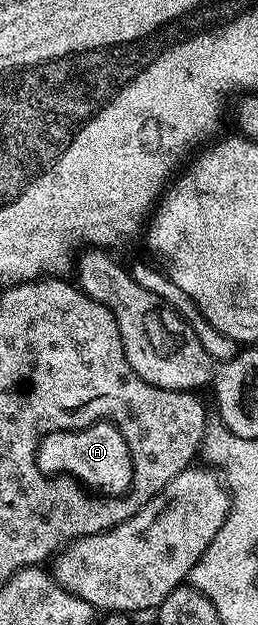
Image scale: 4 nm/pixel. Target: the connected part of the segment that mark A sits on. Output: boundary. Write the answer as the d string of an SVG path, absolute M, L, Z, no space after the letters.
M105 421L73 431L52 430L41 436L35 453L37 467L49 475L69 475L101 495L123 495L134 480L130 447L114 424Z

